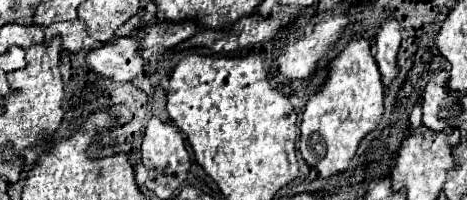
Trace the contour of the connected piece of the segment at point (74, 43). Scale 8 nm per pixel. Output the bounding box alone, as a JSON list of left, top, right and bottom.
[45,20,89,54]

